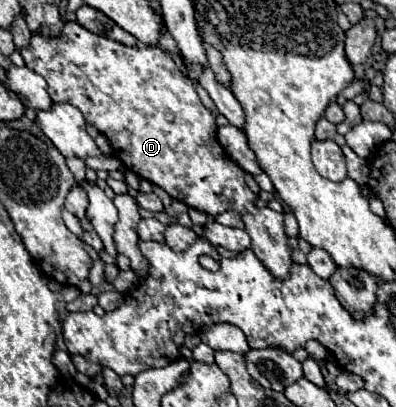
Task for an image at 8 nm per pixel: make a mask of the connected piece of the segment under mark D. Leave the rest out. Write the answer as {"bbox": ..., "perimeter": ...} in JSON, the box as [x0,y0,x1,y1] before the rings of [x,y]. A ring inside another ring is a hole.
{"bbox":[19,22,293,280],"perimeter":[[[65,22],[63,32],[57,36],[43,36],[41,32],[33,32],[29,46],[21,48],[19,52],[25,60],[25,66],[47,80],[51,100],[77,106],[83,112],[85,120],[109,140],[113,154],[123,154],[115,158],[119,158],[127,166],[127,170],[163,188],[171,198],[185,202],[189,208],[201,210],[211,216],[217,216],[225,210],[237,212],[251,236],[251,250],[255,252],[255,256],[279,280],[289,276],[289,264],[293,264],[293,260],[291,248],[287,246],[287,234],[283,232],[283,214],[271,210],[269,206],[257,206],[257,194],[249,190],[245,172],[225,154],[225,150],[217,142],[215,116],[201,104],[195,88],[177,68],[171,54],[163,52],[159,46],[129,48],[121,42],[89,32],[79,22]]]}

